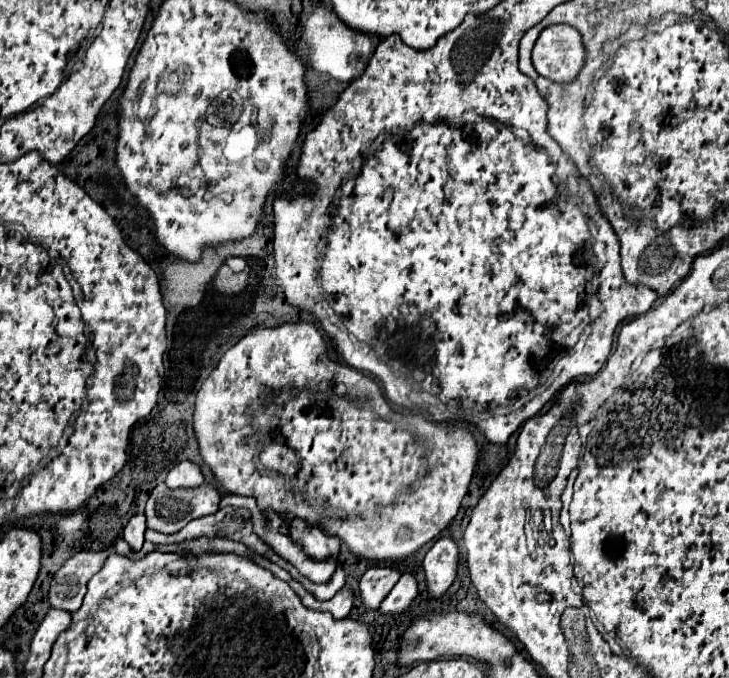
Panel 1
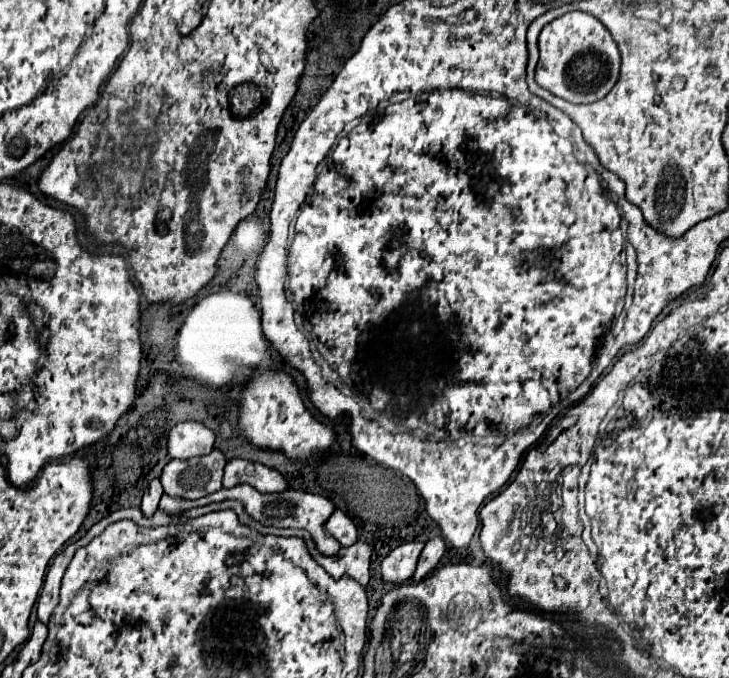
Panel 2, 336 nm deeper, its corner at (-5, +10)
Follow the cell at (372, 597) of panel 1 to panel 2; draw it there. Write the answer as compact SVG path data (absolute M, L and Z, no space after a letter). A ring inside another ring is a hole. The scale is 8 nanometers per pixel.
M404 543L400 547L396 547L394 551L390 551L382 563L380 563L380 571L382 571L382 579L386 583L404 583L412 577L418 555L422 551L424 543Z

